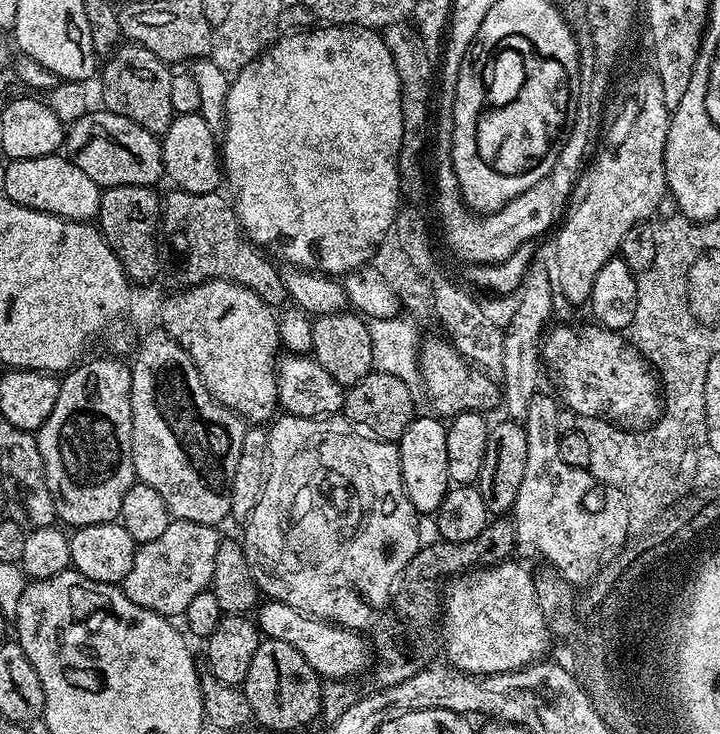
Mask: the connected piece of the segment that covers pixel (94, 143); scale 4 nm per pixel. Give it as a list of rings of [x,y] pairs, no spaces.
[[[89,110],[84,116],[67,125],[64,134],[63,151],[67,159],[83,170],[90,182],[94,182],[100,189],[113,188],[114,186],[156,186],[164,176],[164,159],[160,149],[161,141],[158,136],[150,130],[144,130],[137,122],[130,118],[122,117],[121,114],[107,110]]]

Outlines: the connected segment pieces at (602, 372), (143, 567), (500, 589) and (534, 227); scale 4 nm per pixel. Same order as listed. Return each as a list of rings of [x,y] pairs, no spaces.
[[[595,322],[584,324],[581,328],[571,328],[568,324],[549,327],[542,340],[542,360],[560,387],[558,396],[563,407],[576,412],[579,417],[593,416],[599,420],[609,420],[620,428],[648,430],[662,415],[662,389],[657,373],[641,356],[639,349],[621,333],[611,332]]]
[[[173,519],[154,542],[139,545],[123,582],[124,593],[138,606],[169,618],[183,617],[186,606],[198,594],[209,591],[214,574],[214,556],[222,536],[211,524]]]
[[[509,558],[491,567],[474,568],[453,575],[447,581],[448,589],[443,589],[442,623],[438,628],[442,637],[442,652],[447,663],[460,672],[467,672],[469,676],[483,678],[498,676],[501,672],[523,670],[543,661],[544,651],[549,651],[549,625],[545,609],[538,602],[533,573],[528,573],[522,565],[515,564],[514,561],[515,559]]]
[[[444,158],[437,166],[436,180],[440,183],[440,197],[436,204],[440,207],[444,236],[448,239],[449,250],[464,266],[500,263],[510,258],[523,243],[535,241],[548,227],[551,229],[557,223],[558,209],[554,204],[554,191],[549,179],[539,180],[537,184],[530,186],[530,190],[518,194],[518,198],[510,198],[510,202],[503,204],[496,212],[467,214],[468,216],[464,216],[466,205],[460,195],[451,159]]]

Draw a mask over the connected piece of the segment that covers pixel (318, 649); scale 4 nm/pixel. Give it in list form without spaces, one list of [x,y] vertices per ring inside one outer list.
[[[271,598],[259,605],[254,620],[267,639],[290,642],[290,646],[294,646],[294,650],[298,650],[298,654],[302,654],[302,658],[310,662],[316,675],[324,680],[344,682],[347,681],[347,676],[356,676],[364,667],[369,667],[370,648],[365,637],[364,640],[360,637],[363,635],[359,631],[337,626],[327,620],[318,620],[294,606],[286,606],[286,602]]]

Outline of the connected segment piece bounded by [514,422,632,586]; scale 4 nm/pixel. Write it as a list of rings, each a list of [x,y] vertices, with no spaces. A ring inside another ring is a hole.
[[[555,423],[548,424],[531,424],[526,427],[526,474],[522,478],[522,486],[518,486],[518,498],[516,499],[516,507],[514,509],[514,521],[516,526],[516,542],[522,549],[529,548],[530,551],[540,551],[545,556],[547,567],[556,569],[569,585],[581,586],[587,585],[596,578],[596,574],[613,559],[615,552],[623,546],[628,540],[628,532],[632,528],[630,522],[630,509],[626,498],[614,486],[606,486],[602,482],[595,480],[586,468],[575,468],[574,466],[566,466],[566,462],[562,462],[562,454],[558,454],[558,446],[560,445],[561,435],[556,431]]]

